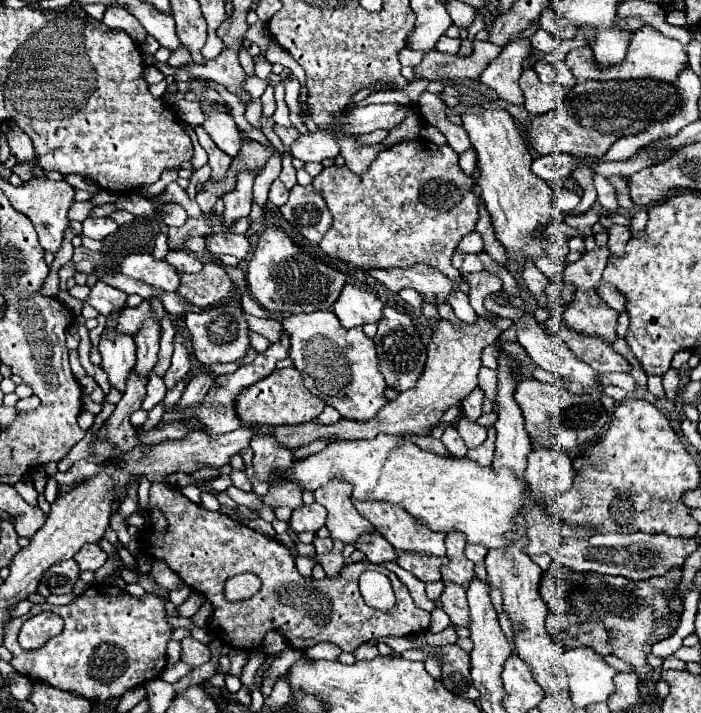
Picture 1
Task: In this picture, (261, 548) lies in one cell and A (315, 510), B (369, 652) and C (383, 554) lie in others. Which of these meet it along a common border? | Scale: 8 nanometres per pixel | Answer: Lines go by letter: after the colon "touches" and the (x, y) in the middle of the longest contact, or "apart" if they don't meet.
A: apart
B: touches (359, 646)
C: touches (373, 562)

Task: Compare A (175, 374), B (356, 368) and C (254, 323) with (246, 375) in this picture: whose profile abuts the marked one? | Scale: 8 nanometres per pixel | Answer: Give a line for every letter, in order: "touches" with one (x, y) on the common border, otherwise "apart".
A: apart
B: touches (289, 341)
C: touches (278, 338)

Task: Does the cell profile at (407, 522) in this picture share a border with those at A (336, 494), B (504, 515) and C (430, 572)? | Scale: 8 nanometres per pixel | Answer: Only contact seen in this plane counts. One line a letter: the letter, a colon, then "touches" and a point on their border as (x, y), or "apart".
A: touches (363, 516)
B: touches (406, 511)
C: touches (421, 555)

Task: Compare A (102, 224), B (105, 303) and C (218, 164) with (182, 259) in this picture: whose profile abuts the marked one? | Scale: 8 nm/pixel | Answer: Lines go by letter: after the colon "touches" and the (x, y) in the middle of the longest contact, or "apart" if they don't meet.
A: apart
B: apart
C: apart

